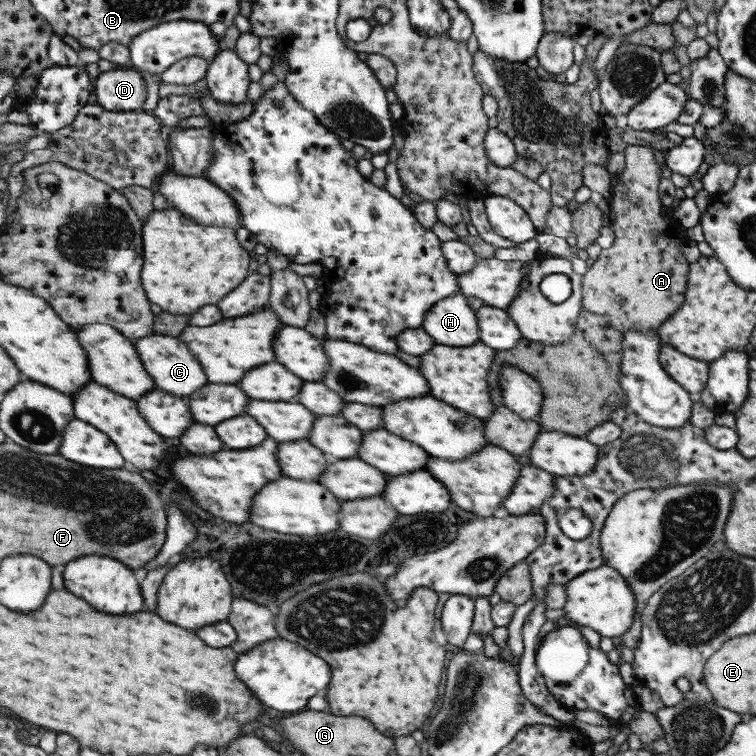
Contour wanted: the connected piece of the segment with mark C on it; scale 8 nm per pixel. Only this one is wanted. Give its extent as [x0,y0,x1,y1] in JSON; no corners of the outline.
[135,333,210,398]

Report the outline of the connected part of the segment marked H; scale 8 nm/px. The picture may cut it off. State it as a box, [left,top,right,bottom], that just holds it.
[422,292,481,347]

